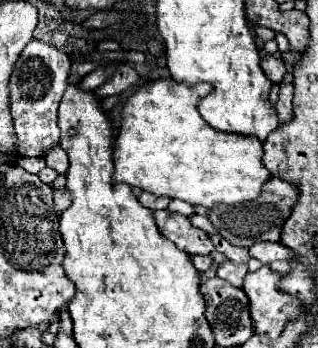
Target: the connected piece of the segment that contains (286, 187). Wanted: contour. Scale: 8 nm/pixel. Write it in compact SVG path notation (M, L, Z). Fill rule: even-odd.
M270 177L268 183L264 183L260 195L252 199L252 203L240 203L236 207L210 207L210 213L206 215L214 229L232 245L236 247L252 247L258 241L278 241L282 223L288 219L294 203L296 203L298 191L290 183L282 183L282 179Z

